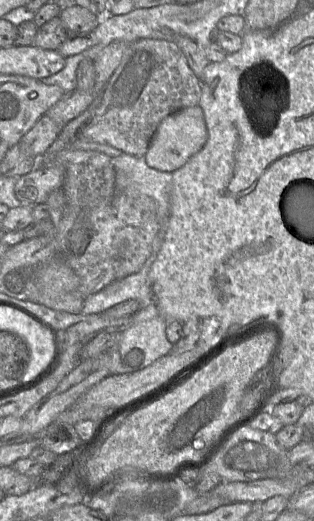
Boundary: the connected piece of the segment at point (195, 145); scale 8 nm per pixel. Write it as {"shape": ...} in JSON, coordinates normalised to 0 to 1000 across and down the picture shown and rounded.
{"shape":[[[634,202],[580,207],[506,236],[459,298],[465,313],[503,328],[554,332],[650,282],[659,267],[662,251],[643,207]]]}

